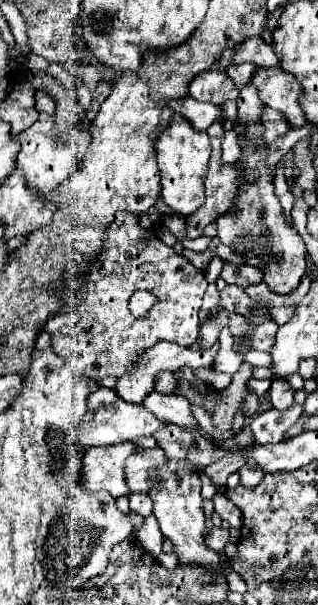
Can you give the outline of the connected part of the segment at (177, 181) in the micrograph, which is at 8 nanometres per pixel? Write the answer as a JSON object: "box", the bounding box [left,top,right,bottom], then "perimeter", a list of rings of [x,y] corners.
{"box":[154,113,210,217],"perimeter":[[[174,113],[168,127],[156,137],[154,147],[156,163],[160,169],[160,195],[174,213],[188,217],[204,203],[204,179],[210,159],[208,135],[204,131],[192,129],[192,125],[188,125],[188,119],[180,117],[180,113]]]}

